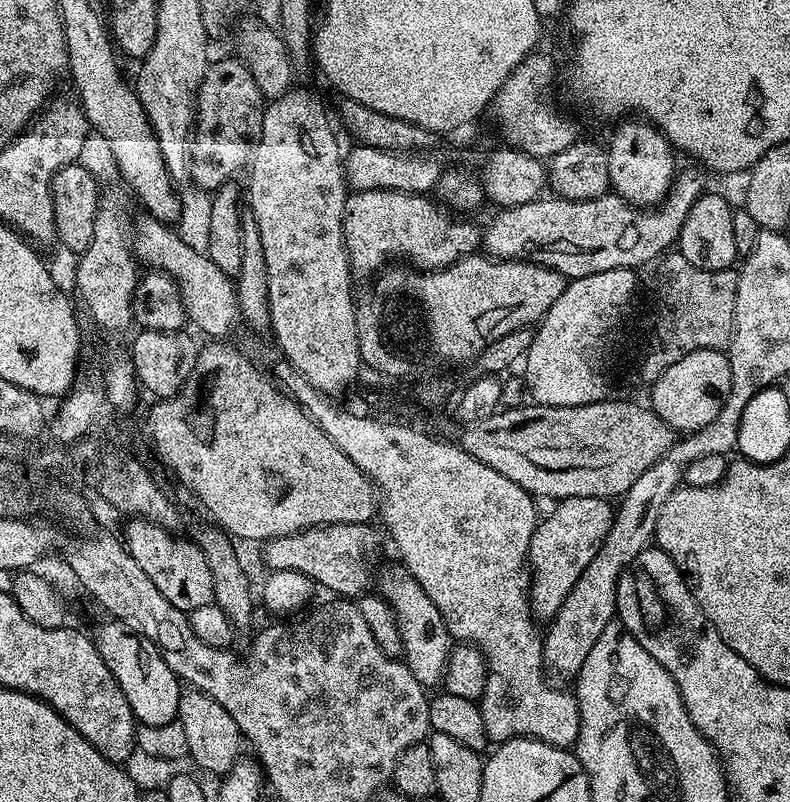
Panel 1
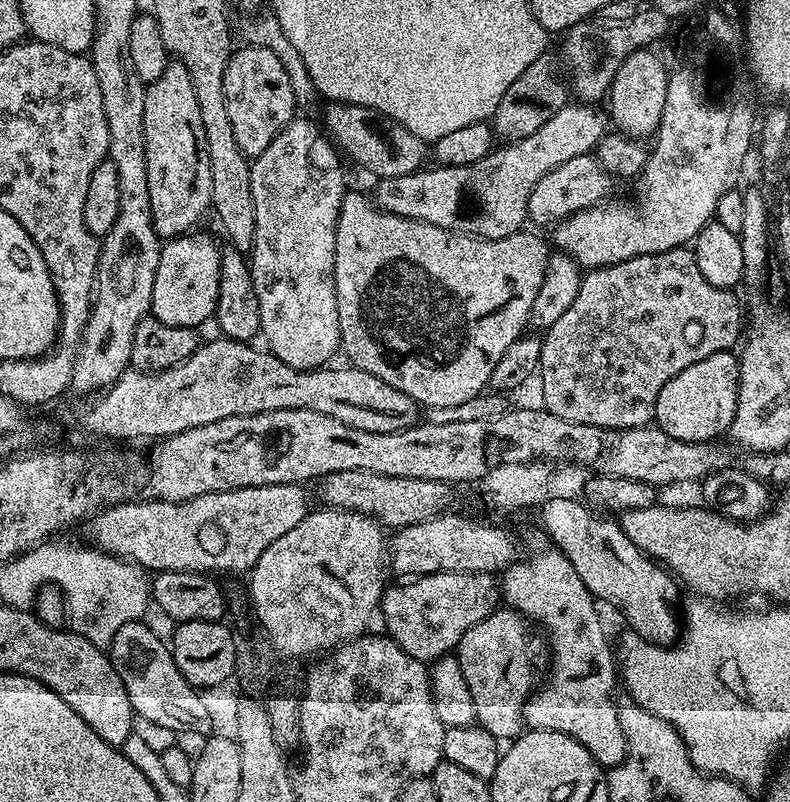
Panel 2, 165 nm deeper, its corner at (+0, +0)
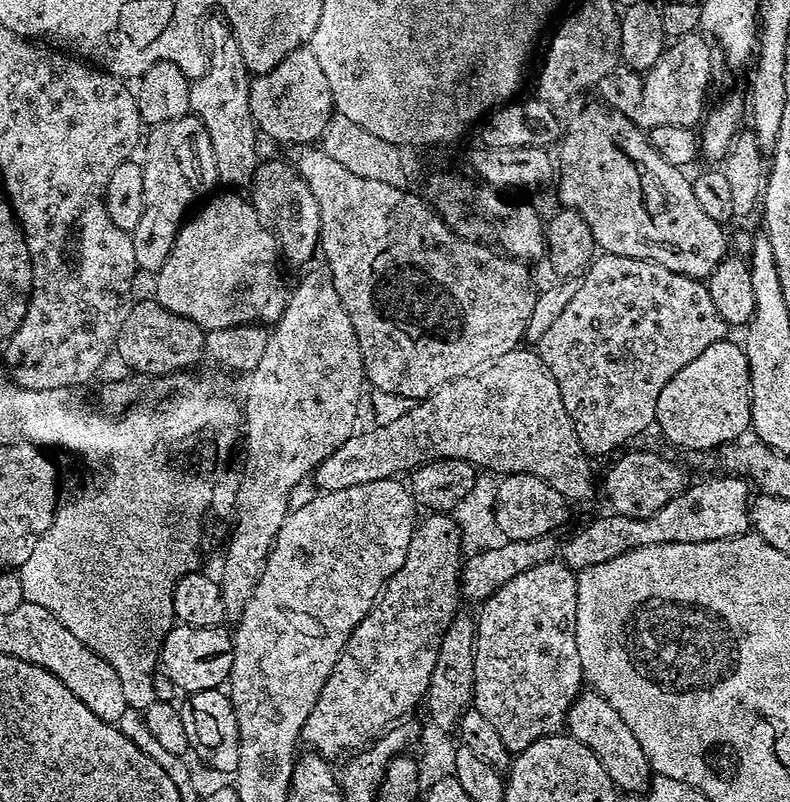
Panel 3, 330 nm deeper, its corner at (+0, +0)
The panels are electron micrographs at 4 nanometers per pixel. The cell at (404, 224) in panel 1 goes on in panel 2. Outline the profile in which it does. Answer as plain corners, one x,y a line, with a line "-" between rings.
569,102
565,104
562,110
558,110
558,114
554,114
554,118
550,118
550,122
542,122
542,126
538,126
538,130
534,130
534,134
529,134
527,138
522,138
513,144
504,144
497,147
495,150
488,153
486,158
482,158
477,164
467,164
466,166
428,166
423,170
415,172
414,174
406,174
398,178
390,178
389,180
381,179
380,184
376,188
376,196
374,195
374,203
377,208
390,214
398,214
406,218
414,218
415,220
425,220
434,226
442,226
443,228
450,228
453,230
459,229
463,220
472,220
471,231
479,235
482,240
497,240
498,238
506,238
510,234
521,231
525,227
528,220
528,203
530,202
530,194
534,190
534,186
538,186
538,182
542,182
542,178
550,170
554,170
558,166
562,166
562,162
566,162
570,158
578,158
579,156
589,155
595,149
596,143
601,140
605,132
609,131
610,120
603,111
599,112
599,107
586,104
583,102

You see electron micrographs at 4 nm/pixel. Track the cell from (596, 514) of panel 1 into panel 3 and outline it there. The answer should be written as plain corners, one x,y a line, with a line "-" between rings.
627,452
608,474
611,511
617,516
648,520
685,490
684,472
674,461
656,452

